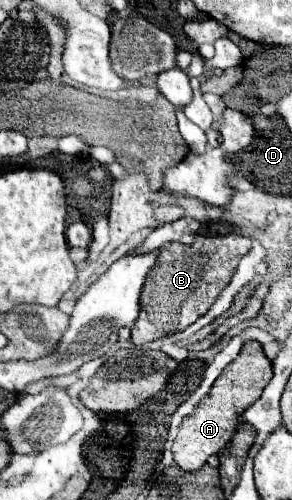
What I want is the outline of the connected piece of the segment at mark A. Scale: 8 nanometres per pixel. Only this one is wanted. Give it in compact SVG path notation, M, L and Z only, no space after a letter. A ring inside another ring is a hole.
M247 340L241 346L239 356L221 372L209 394L199 402L199 406L195 406L193 414L183 418L179 434L173 442L173 458L177 466L185 472L195 472L207 462L211 454L219 454L219 450L225 448L233 438L233 432L239 426L241 412L261 396L263 388L269 384L271 378L273 368L269 358L263 354L261 344L255 340Z

